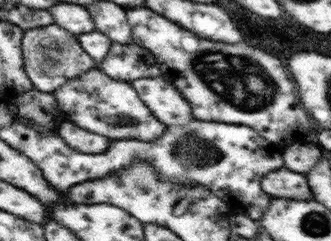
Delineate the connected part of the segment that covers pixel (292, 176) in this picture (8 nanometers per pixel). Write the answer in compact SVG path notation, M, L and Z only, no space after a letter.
M287 168L278 172L272 172L265 176L262 181L264 191L271 197L292 198L302 201L306 199L314 200L312 188L308 183L308 178L304 174L293 173Z

